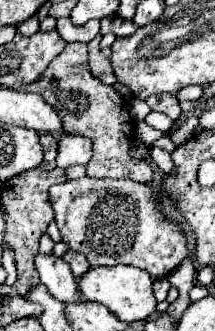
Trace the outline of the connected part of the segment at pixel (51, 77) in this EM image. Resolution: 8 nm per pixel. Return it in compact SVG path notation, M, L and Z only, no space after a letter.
M74 42L66 44L66 48L48 64L46 72L34 80L34 84L26 84L24 92L40 94L56 112L62 116L64 130L72 134L82 134L92 140L94 156L88 164L88 176L92 178L132 178L142 184L150 184L154 180L151 165L146 160L132 160L128 150L134 138L132 118L128 112L128 102L114 86L102 84L96 76L92 76L88 68L88 50L86 44Z

